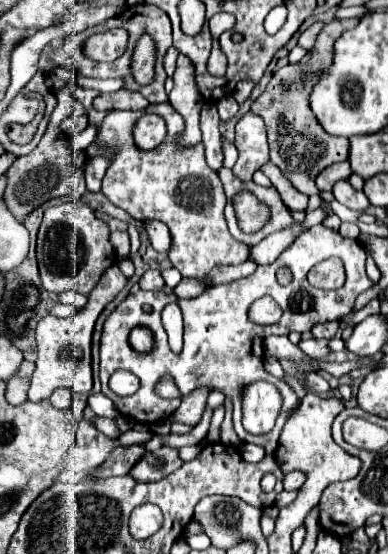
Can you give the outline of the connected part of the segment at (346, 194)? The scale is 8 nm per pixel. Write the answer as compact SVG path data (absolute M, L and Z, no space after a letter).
M336 182L332 192L334 192L334 196L336 196L336 200L338 200L340 204L344 204L344 206L356 210L356 212L364 212L364 210L370 206L366 194L354 190L354 188L350 186L350 182Z

